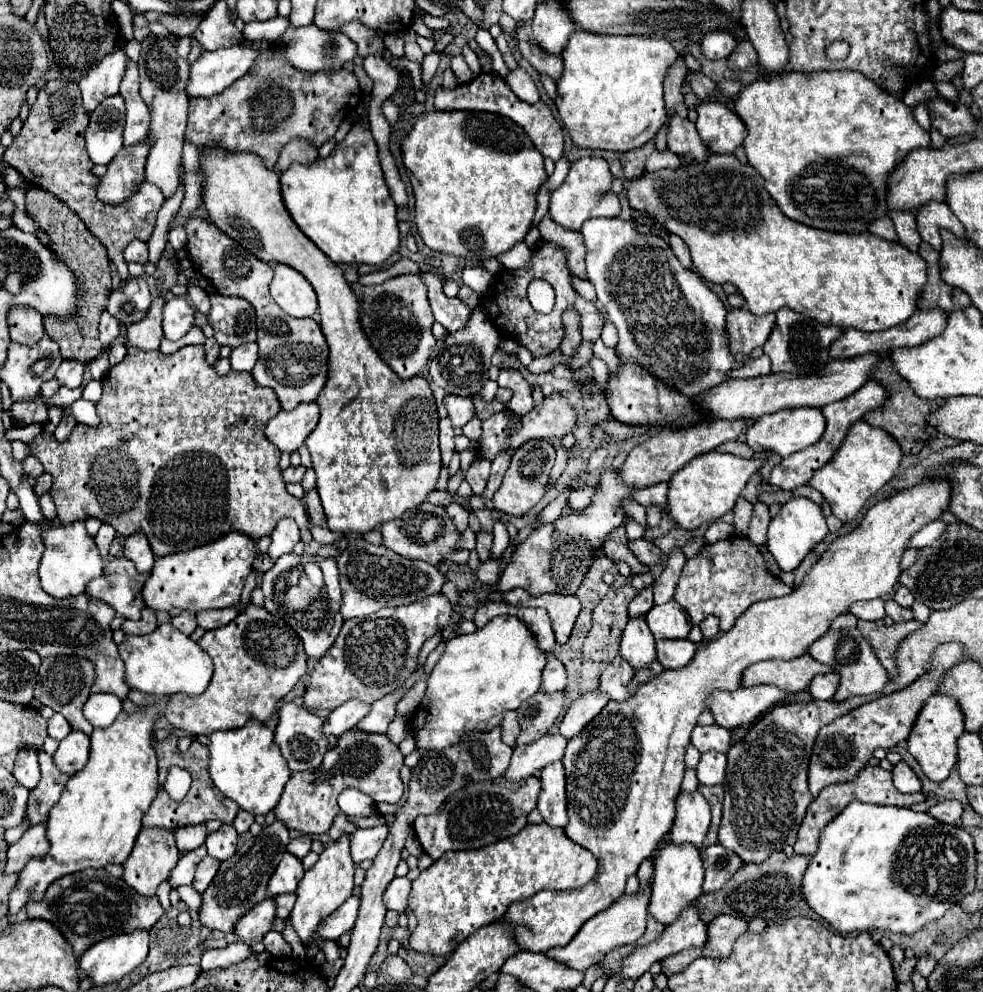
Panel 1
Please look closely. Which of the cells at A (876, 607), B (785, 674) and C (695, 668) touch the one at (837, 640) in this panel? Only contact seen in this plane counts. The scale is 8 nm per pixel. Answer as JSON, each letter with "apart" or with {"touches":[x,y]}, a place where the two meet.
{"A":{"touches":[853,615]},"B":{"touches":[820,661]},"C":{"touches":[825,631]}}

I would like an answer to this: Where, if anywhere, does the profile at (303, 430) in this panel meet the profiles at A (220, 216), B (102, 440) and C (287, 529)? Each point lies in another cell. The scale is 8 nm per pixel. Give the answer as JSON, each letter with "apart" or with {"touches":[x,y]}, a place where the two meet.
{"A":{"touches":[316,424]},"B":{"touches":[268,439]},"C":"apart"}

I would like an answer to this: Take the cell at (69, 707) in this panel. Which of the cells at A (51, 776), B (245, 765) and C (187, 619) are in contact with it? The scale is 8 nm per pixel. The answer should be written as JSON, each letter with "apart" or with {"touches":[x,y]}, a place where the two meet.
{"A":"apart","B":"apart","C":"apart"}

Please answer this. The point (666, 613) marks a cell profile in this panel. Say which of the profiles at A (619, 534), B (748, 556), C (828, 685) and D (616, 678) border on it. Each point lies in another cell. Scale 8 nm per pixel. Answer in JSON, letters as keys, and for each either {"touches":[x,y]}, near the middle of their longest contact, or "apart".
{"A":"apart","B":{"touches":[684,609]},"C":"apart","D":"apart"}

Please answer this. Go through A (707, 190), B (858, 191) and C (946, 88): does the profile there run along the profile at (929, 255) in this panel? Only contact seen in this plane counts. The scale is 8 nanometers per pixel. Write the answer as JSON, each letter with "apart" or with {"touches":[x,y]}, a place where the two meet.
{"A":{"touches":[926,278]},"B":"apart","C":"apart"}

